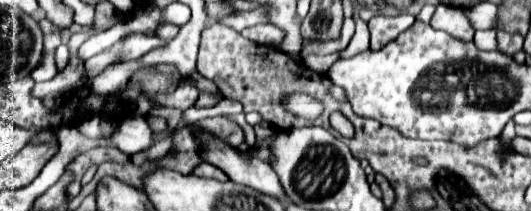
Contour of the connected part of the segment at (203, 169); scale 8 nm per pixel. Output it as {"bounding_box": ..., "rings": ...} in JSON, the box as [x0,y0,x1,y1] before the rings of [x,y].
{"bounding_box":[192,163,228,181],"rings":[[[200,163],[200,165],[196,165],[192,173],[200,175],[200,177],[214,177],[214,179],[218,179],[218,181],[228,181],[228,177],[226,177],[218,167],[214,167],[214,165],[210,165],[210,163]]]}

